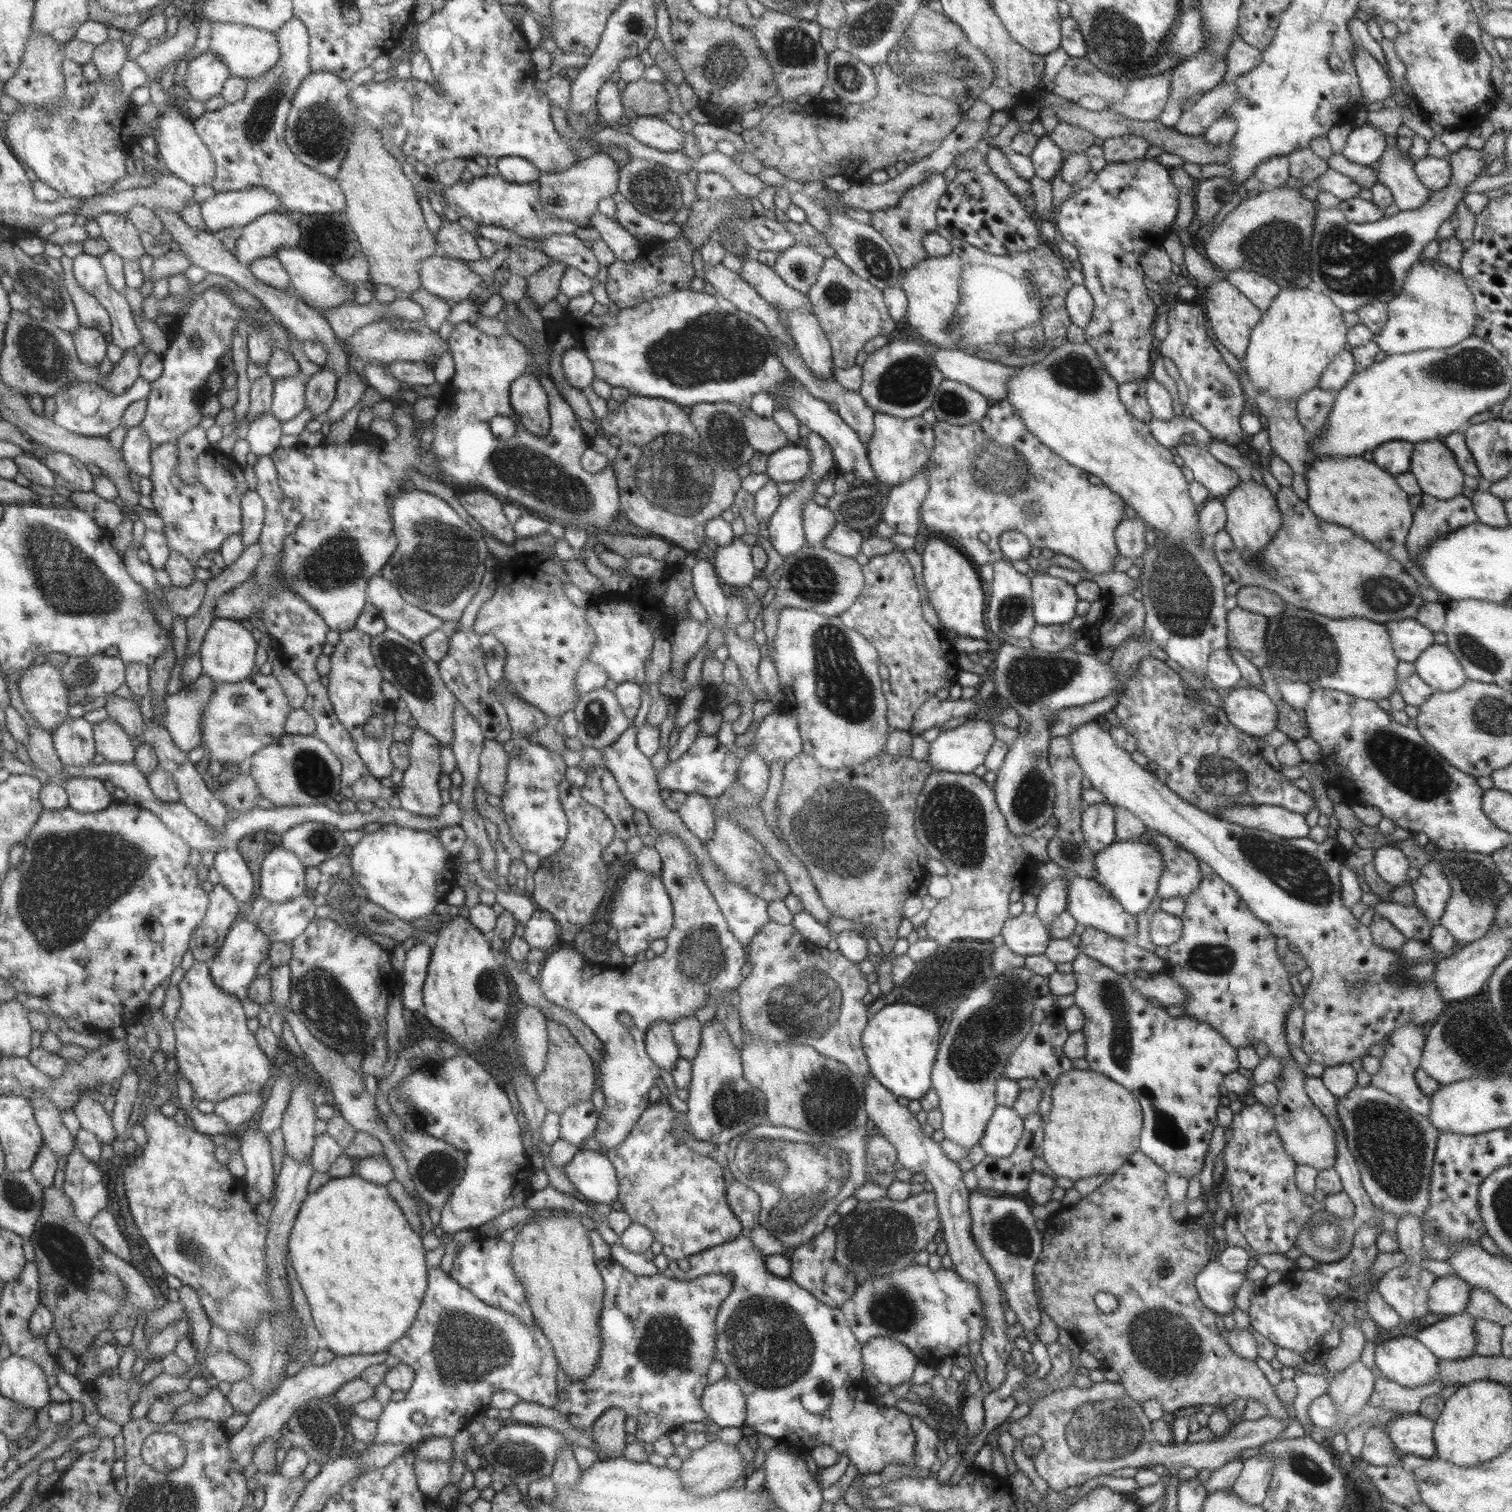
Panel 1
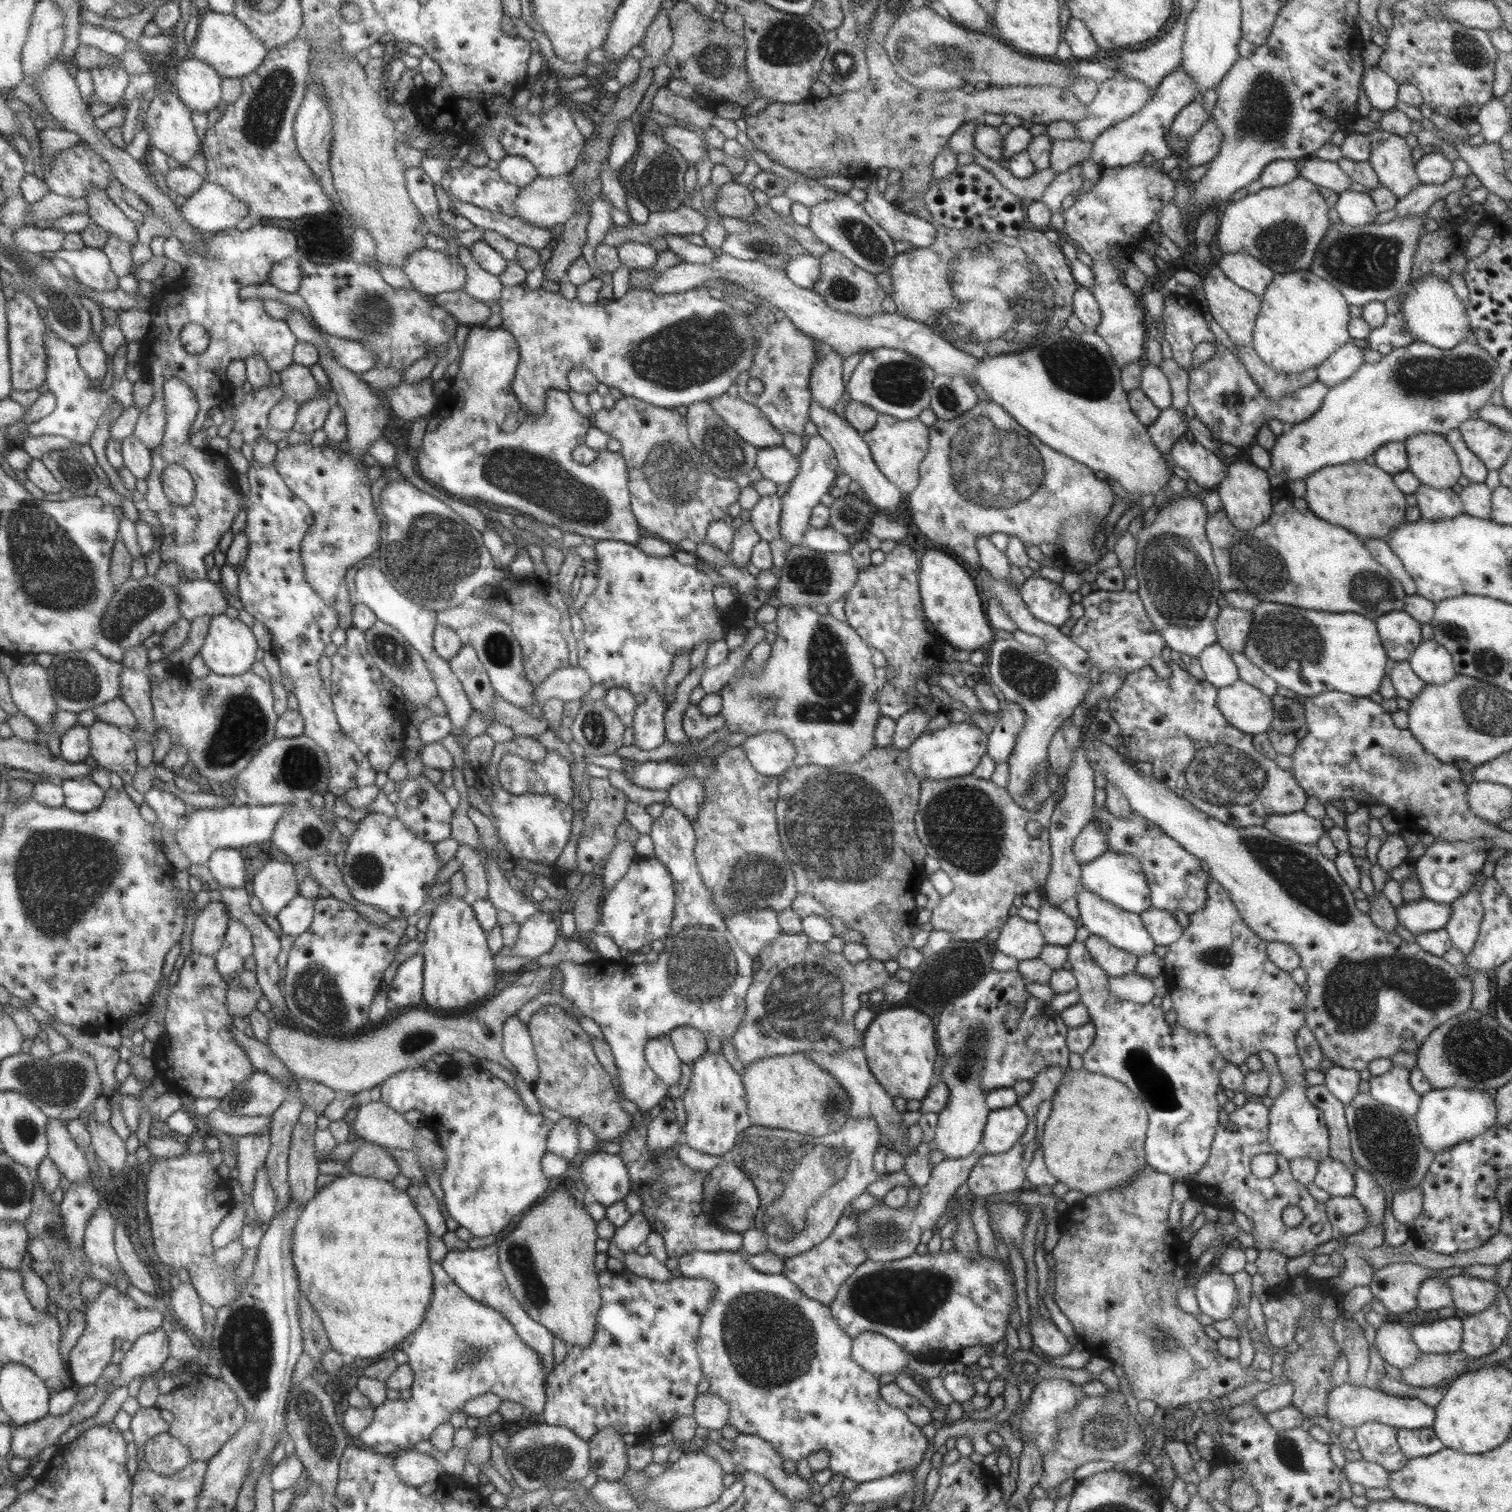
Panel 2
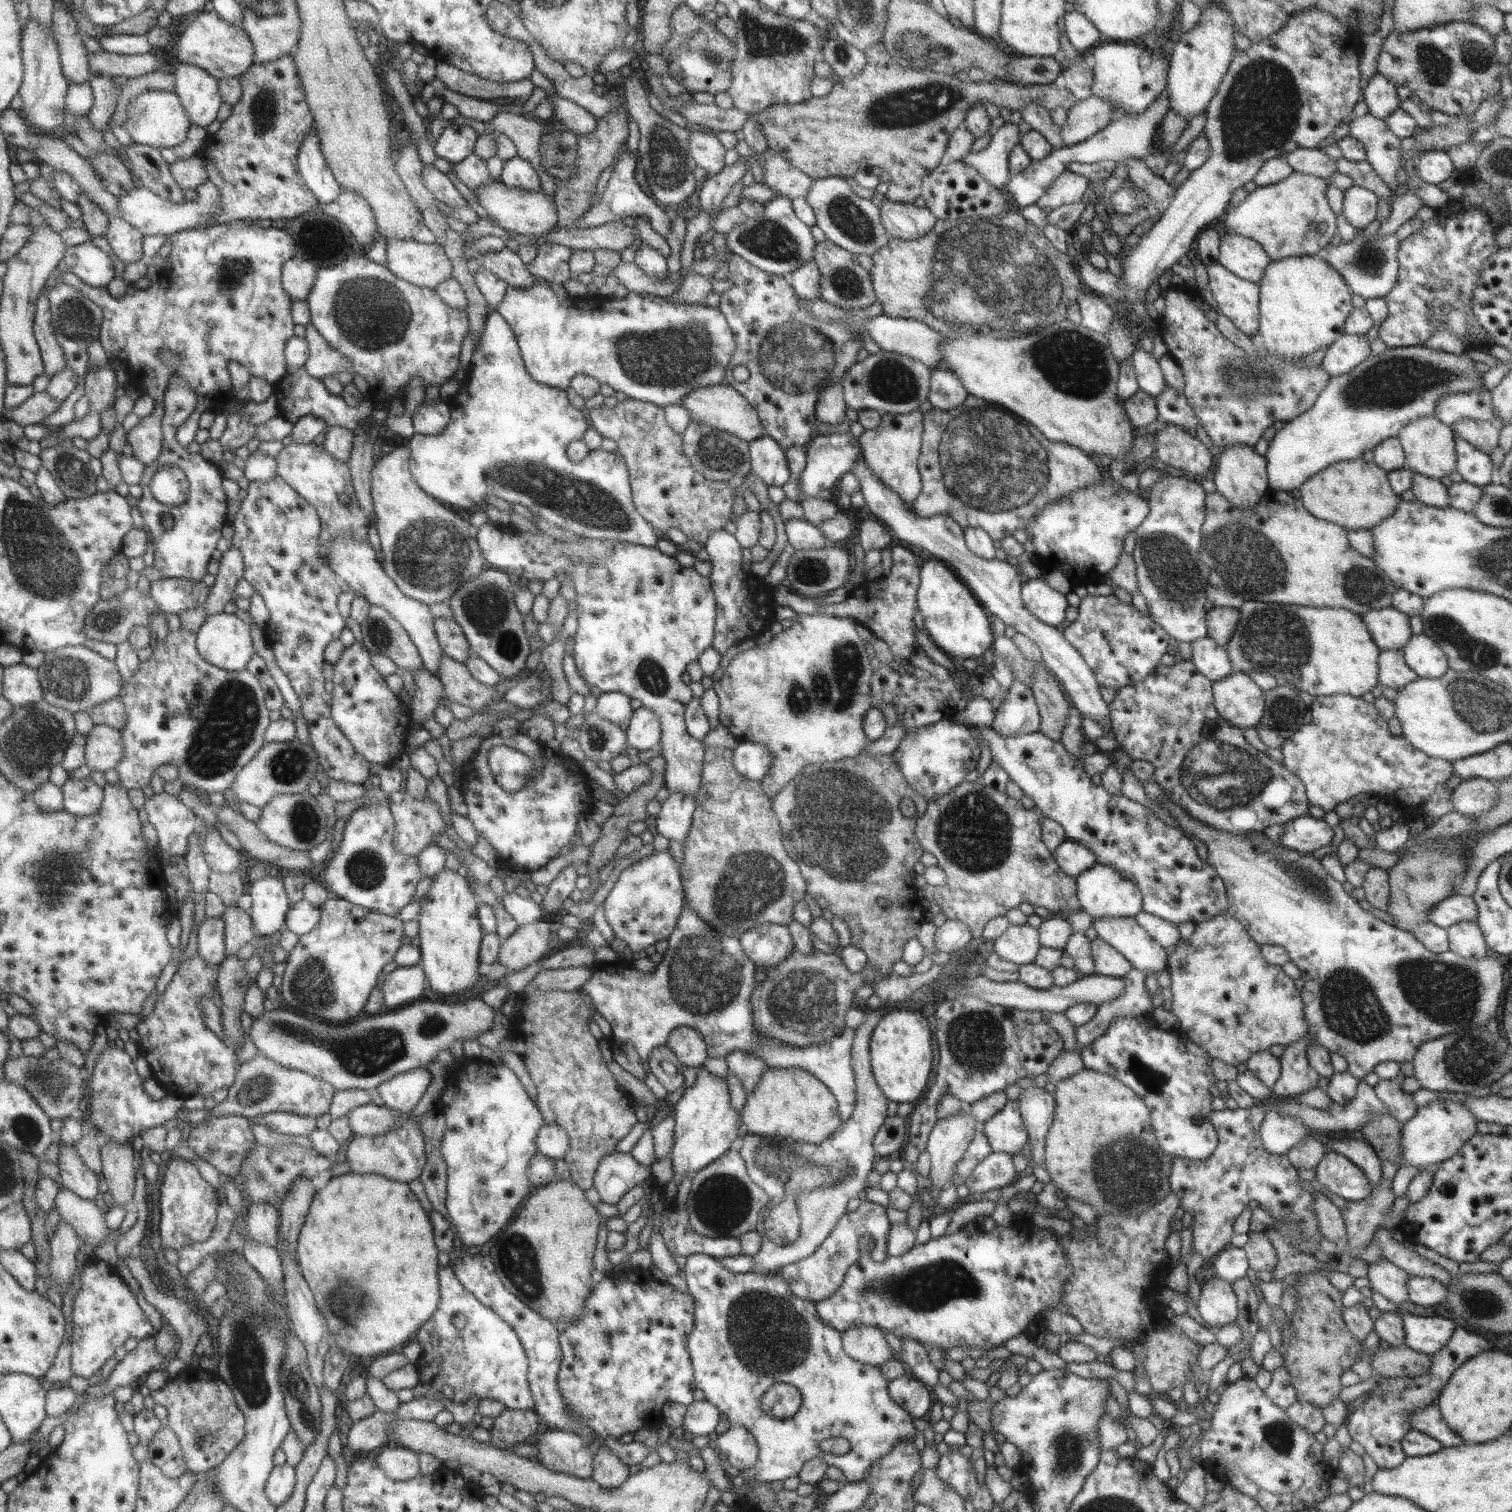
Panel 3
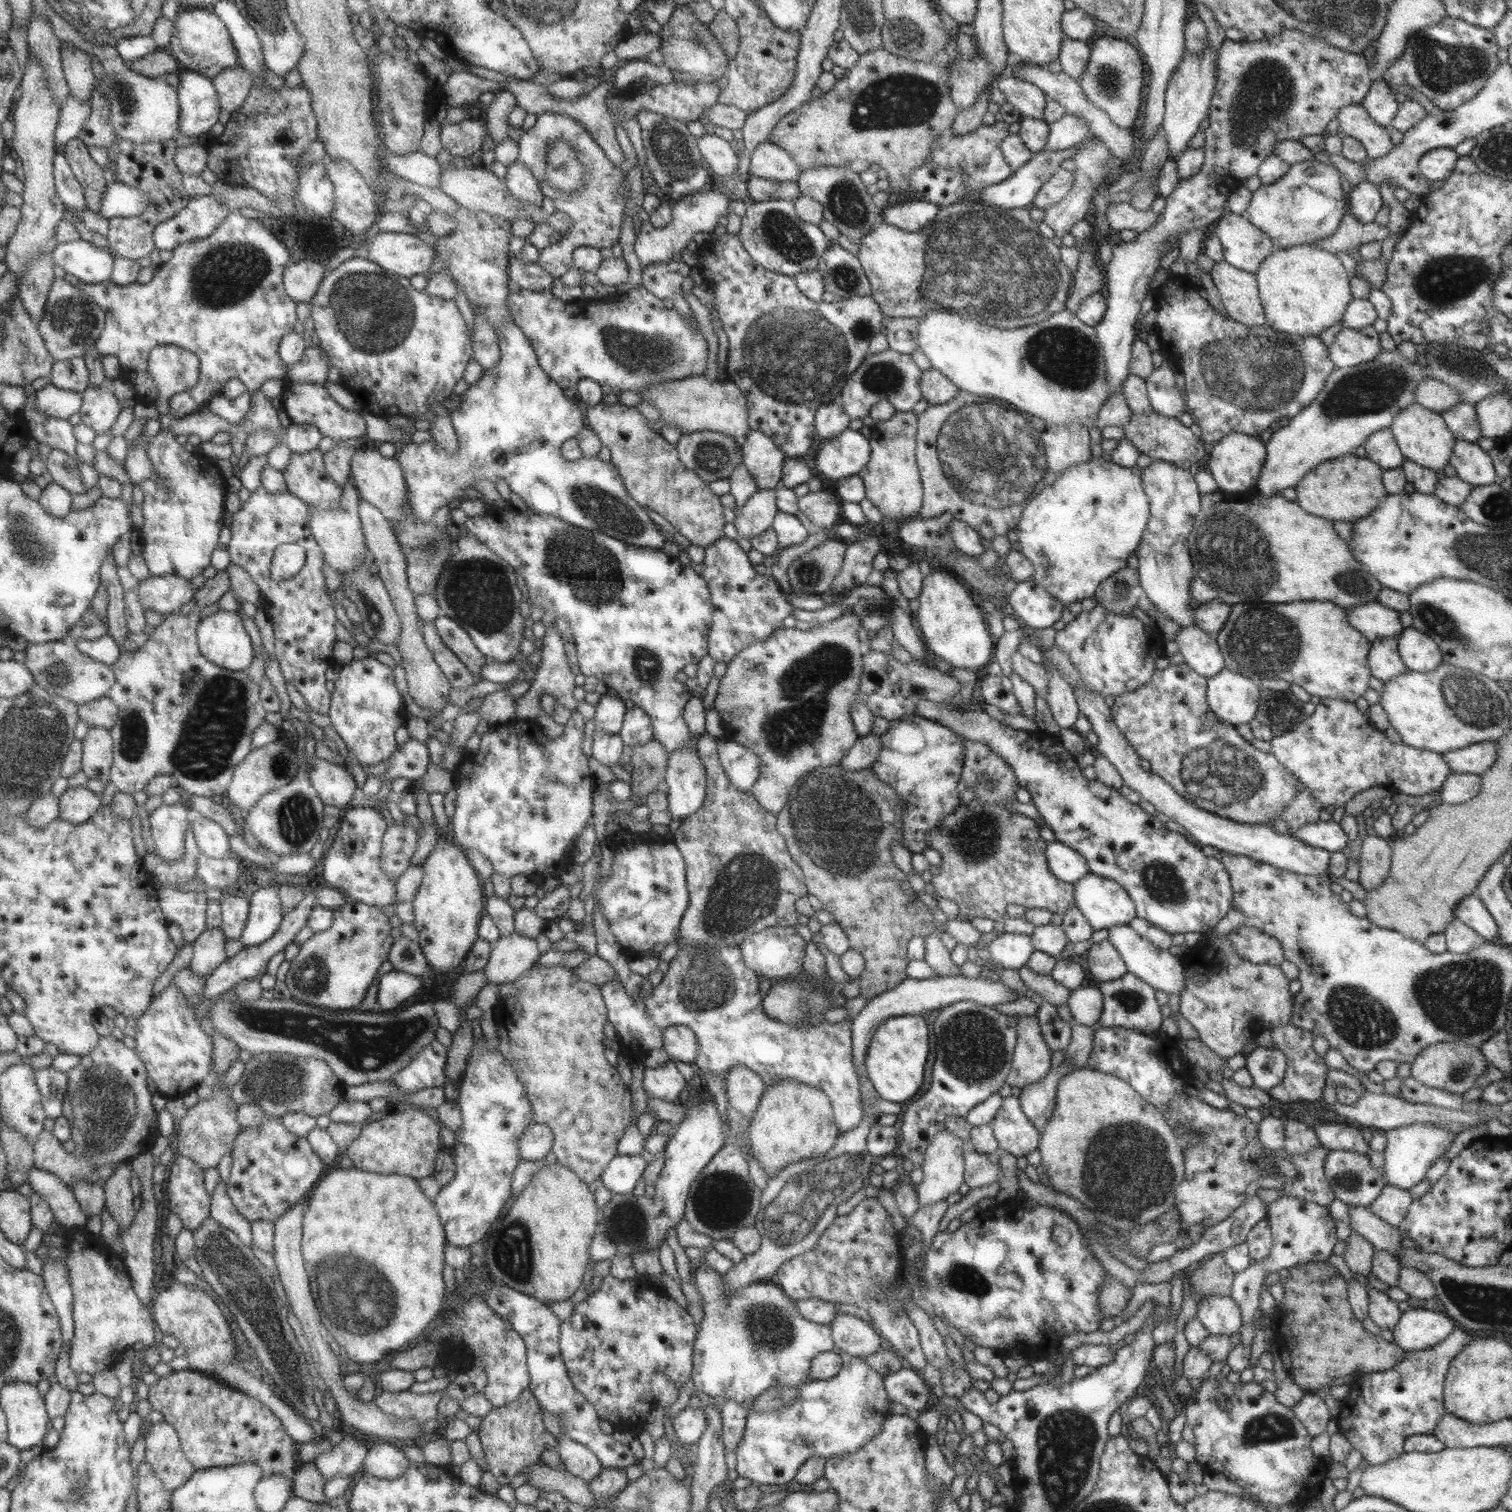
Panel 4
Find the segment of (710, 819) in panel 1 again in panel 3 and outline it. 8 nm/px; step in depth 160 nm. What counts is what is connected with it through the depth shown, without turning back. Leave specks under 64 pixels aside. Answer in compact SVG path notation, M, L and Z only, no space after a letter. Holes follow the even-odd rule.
M492 522L482 524L475 536L478 542L478 547L482 552L482 557L488 562L488 566L492 566L495 569L499 569L505 573L513 573L517 576L523 575L528 581L539 580L542 584L549 580L551 577L557 578L559 582L563 582L563 586L569 586L574 584L573 588L576 592L576 598L574 602L576 604L577 615L577 627L572 641L574 642L572 647L572 657L574 658L575 667L583 680L589 684L598 688L601 693L605 692L619 692L625 694L629 699L636 699L641 703L641 707L649 708L653 712L654 716L659 718L661 727L660 755L666 760L666 767L664 770L664 786L668 789L670 794L674 792L680 792L681 794L695 794L698 786L700 785L702 758L704 757L703 745L701 740L693 739L687 734L687 729L684 725L684 711L685 706L692 700L691 690L689 686L683 684L681 681L681 675L686 672L685 667L687 664L697 660L697 657L707 648L712 646L712 640L714 637L714 620L716 615L716 602L714 594L711 592L710 580L698 574L693 567L683 567L676 562L675 556L669 556L659 552L654 546L646 547L640 544L631 544L630 542L619 541L606 541L603 539L583 538L581 536L566 534L568 539L565 541L559 541L553 539L550 535L537 531L535 534L529 534L527 532L520 531L515 528L511 528L509 525L495 524Z

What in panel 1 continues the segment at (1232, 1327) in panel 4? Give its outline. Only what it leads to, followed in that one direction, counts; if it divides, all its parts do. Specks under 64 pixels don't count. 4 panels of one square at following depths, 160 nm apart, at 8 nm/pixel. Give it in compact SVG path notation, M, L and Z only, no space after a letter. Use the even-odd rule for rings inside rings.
M1212 1255L1195 1275L1194 1288L1199 1301L1216 1314L1232 1314L1237 1290L1248 1274L1246 1268L1239 1272L1225 1270L1216 1255Z

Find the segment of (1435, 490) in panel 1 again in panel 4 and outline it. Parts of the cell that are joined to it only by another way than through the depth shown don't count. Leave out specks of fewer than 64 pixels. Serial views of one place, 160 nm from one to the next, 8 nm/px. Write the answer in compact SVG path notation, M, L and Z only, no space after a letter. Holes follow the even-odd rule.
M1416 402L1402 408L1394 417L1389 430L1405 459L1433 472L1447 465L1456 438L1449 432L1440 414L1419 406Z

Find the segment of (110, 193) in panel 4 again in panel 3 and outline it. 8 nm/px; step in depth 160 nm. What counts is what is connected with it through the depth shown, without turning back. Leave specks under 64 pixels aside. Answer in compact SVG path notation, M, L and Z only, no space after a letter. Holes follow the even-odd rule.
M207 180L205 183L199 184L194 188L195 198L193 200L185 200L185 202L172 202L171 200L162 198L149 188L139 186L131 193L125 193L123 197L119 197L119 206L121 206L121 219L130 223L135 229L138 229L145 236L157 235L170 237L176 233L192 230L207 221L211 221L219 209L218 189Z

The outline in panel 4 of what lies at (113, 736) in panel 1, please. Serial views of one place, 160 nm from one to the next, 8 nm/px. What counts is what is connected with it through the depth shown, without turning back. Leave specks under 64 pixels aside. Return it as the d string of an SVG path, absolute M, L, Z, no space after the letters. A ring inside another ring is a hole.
M90 728L84 740L83 772L87 778L111 781L114 765L114 739L107 728Z

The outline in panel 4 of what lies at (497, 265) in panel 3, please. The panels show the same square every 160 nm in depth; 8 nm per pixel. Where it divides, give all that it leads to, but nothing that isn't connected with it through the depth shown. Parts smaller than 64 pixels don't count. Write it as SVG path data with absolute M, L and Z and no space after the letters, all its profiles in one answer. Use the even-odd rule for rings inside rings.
M514 256L509 258L507 277L521 289L533 292L549 291L553 279L536 263L523 264Z

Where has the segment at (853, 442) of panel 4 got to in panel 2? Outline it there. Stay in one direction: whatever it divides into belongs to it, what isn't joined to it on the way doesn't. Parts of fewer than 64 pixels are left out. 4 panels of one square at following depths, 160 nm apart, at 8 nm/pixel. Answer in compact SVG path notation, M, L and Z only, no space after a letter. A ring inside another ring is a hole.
M819 435L804 437L806 443L803 448L797 475L789 482L788 489L785 494L780 497L782 504L779 517L780 538L785 543L795 546L804 544L803 535L808 529L809 519L812 508L819 503L819 498L823 494L829 492L829 488L833 486L835 474L837 474L837 462L833 449Z

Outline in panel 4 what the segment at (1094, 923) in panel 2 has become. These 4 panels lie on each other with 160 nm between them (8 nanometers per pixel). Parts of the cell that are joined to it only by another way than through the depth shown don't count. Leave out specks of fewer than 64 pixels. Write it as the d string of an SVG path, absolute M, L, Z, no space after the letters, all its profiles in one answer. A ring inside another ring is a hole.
M1129 925L1112 926L1106 930L1106 939L1123 959L1127 972L1134 974L1154 990L1166 992L1168 995L1180 993L1184 983L1183 969L1185 964L1178 956L1171 956L1167 949L1156 948L1146 938L1139 936Z

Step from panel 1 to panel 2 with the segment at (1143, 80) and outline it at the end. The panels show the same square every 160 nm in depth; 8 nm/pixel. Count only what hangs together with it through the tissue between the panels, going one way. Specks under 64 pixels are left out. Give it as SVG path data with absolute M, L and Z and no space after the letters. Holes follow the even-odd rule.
M1115 78L1100 83L1094 99L1087 104L1086 115L1079 122L1073 122L1078 134L1077 139L1092 141L1106 128L1139 112L1151 97L1150 88L1138 80Z

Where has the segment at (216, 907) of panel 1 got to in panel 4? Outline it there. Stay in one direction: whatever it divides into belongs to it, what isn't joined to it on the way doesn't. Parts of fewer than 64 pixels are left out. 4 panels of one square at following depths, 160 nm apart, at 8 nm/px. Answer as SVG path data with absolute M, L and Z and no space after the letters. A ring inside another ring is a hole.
M220 927L206 928L192 942L193 954L189 968L200 977L207 976L227 959L223 944L226 938Z

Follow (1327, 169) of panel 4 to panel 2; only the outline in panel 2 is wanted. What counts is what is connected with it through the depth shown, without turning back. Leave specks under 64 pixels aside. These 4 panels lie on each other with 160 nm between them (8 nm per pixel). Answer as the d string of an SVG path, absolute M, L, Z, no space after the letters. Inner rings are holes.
M1297 176L1286 184L1263 187L1255 194L1247 194L1243 199L1231 202L1219 218L1215 244L1222 256L1225 253L1245 253L1274 274L1308 270L1317 244L1331 224L1328 211L1317 187L1311 181Z

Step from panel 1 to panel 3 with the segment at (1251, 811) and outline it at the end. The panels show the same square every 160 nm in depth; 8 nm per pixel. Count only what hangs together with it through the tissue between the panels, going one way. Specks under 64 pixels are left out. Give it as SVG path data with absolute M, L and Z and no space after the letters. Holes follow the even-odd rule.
M1310 815L1299 816L1283 823L1282 829L1283 832L1277 838L1280 844L1302 853L1310 853L1325 846L1333 836L1331 827L1322 819Z

